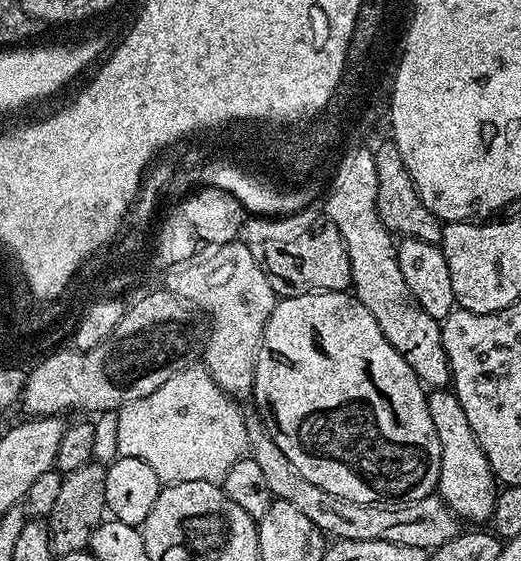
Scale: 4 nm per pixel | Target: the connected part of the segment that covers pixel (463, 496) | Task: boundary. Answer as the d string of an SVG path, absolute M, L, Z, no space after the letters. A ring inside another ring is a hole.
M434 390L427 395L428 414L432 414L432 426L436 426L436 438L440 438L440 474L438 475L437 495L459 517L471 520L471 525L482 526L489 521L494 512L494 503L500 491L490 469L488 458L476 442L472 426L468 426L468 417L464 415L464 406L455 398L453 391Z

